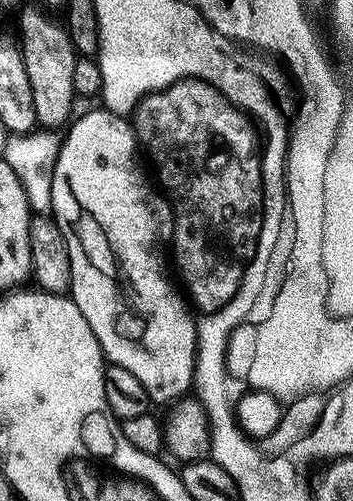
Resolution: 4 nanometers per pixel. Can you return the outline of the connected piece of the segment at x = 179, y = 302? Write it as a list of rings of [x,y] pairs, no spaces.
[[[99,110],[100,112],[88,112],[85,116],[77,115],[71,121],[67,129],[68,137],[59,145],[59,152],[56,158],[56,165],[53,168],[52,184],[52,204],[51,215],[56,215],[54,219],[55,227],[62,237],[62,247],[68,255],[70,298],[76,306],[85,323],[88,324],[97,343],[100,344],[100,351],[104,353],[105,361],[109,365],[117,364],[124,372],[129,372],[146,391],[152,392],[156,400],[176,400],[179,401],[186,386],[191,385],[193,374],[196,371],[196,338],[198,335],[198,324],[188,314],[183,300],[172,289],[170,281],[164,277],[164,272],[160,269],[160,256],[158,245],[152,241],[152,236],[156,236],[156,215],[152,213],[152,204],[148,204],[148,196],[144,189],[144,184],[140,184],[140,175],[136,173],[136,168],[132,168],[132,163],[137,160],[136,139],[134,128],[125,117],[115,116],[113,112]]]

